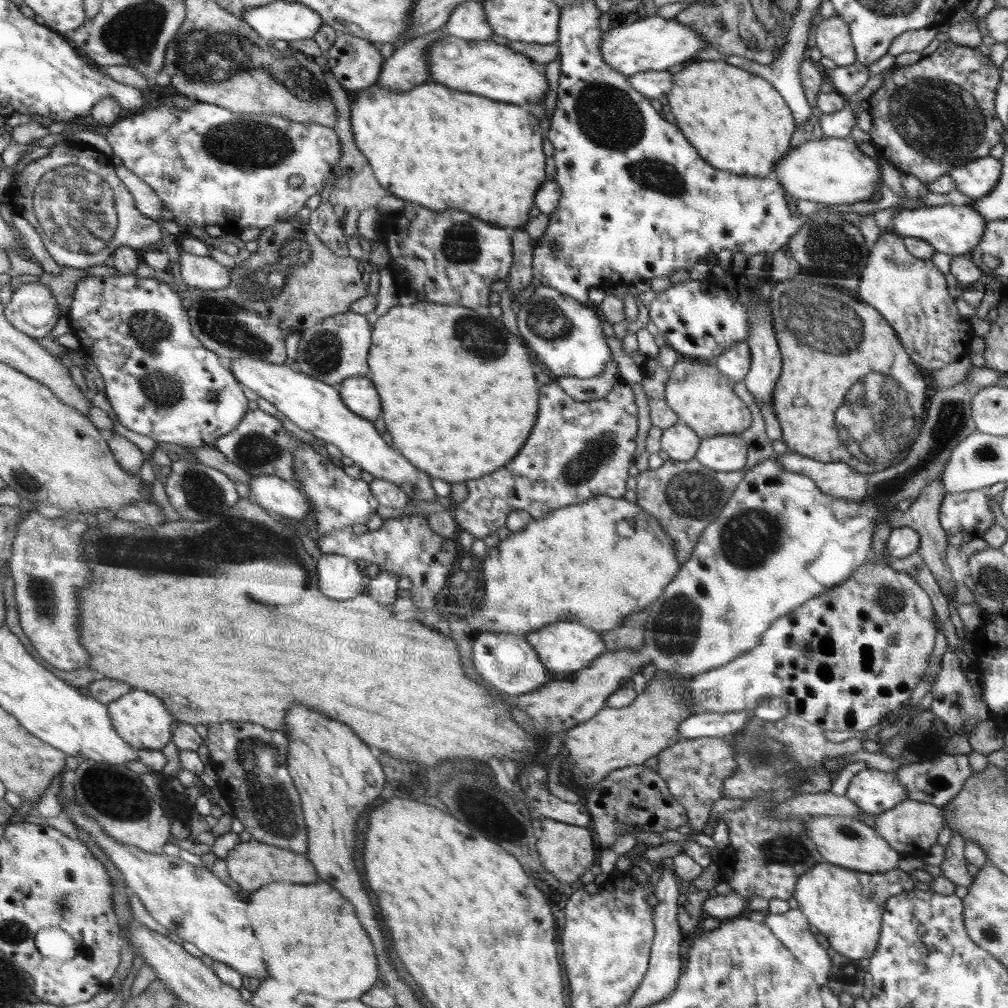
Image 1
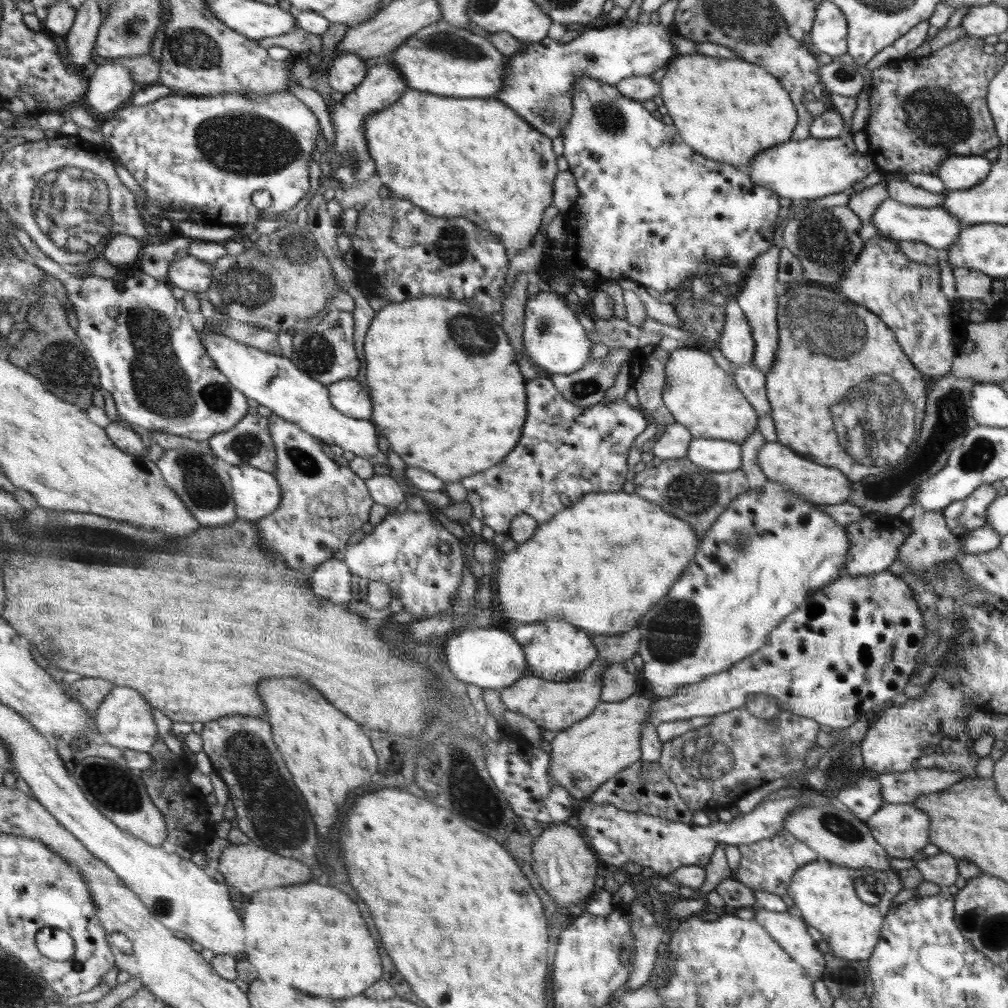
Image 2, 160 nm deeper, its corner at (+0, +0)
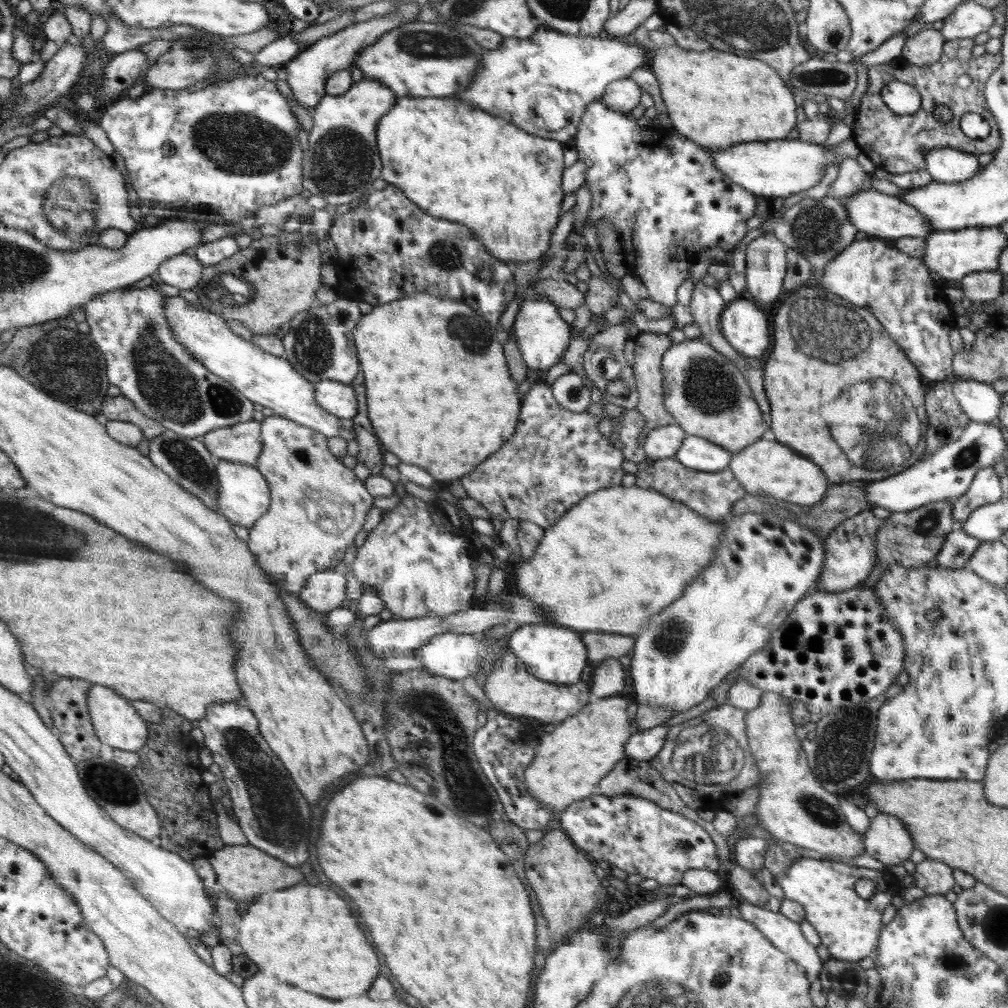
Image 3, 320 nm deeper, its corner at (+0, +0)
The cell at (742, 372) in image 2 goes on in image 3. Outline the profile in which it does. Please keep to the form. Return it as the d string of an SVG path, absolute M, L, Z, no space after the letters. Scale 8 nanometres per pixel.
M706 280L694 285L691 302L688 305L694 321L702 330L705 341L717 352L729 358L740 370L746 372L746 360L740 357L735 348L726 340L720 328L720 317L723 308L728 304L720 297L715 285Z

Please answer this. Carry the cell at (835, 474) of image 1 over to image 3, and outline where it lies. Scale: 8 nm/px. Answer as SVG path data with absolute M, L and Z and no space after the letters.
M767 430L754 445L733 453L731 460L726 469L734 472L736 480L747 488L750 495L764 493L792 506L796 504L810 507L818 504L826 496L826 490L830 488L831 482L822 467L796 453L791 447L779 443L771 430Z

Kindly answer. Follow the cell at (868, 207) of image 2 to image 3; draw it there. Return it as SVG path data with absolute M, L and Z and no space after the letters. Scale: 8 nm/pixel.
M848 157L839 164L839 174L832 182L830 190L835 197L840 200L846 200L851 197L856 191L876 189L875 181L872 179L872 174L866 172L855 158Z

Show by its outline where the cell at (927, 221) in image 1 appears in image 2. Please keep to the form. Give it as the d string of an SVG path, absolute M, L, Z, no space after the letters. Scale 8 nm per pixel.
M890 198L878 205L871 216L871 223L876 226L880 236L896 242L902 240L922 241L937 249L954 244L954 241L957 241L958 233L964 227L953 214L944 210L942 206L932 208L910 206Z

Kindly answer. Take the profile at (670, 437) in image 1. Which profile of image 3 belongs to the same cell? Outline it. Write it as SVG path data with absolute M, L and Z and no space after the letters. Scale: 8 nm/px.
M676 422L665 427L652 429L645 438L644 452L648 458L654 461L674 457L687 435L687 431Z

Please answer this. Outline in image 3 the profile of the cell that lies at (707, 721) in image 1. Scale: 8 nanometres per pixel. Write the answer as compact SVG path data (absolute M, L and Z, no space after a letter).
M664 723L654 728L634 733L627 742L626 756L636 761L649 761L662 750L670 727Z

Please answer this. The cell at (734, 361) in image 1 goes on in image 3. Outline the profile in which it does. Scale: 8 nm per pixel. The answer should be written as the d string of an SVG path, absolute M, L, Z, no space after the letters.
M740 296L723 308L719 323L722 334L737 352L745 356L762 356L766 352L768 324L757 304Z

